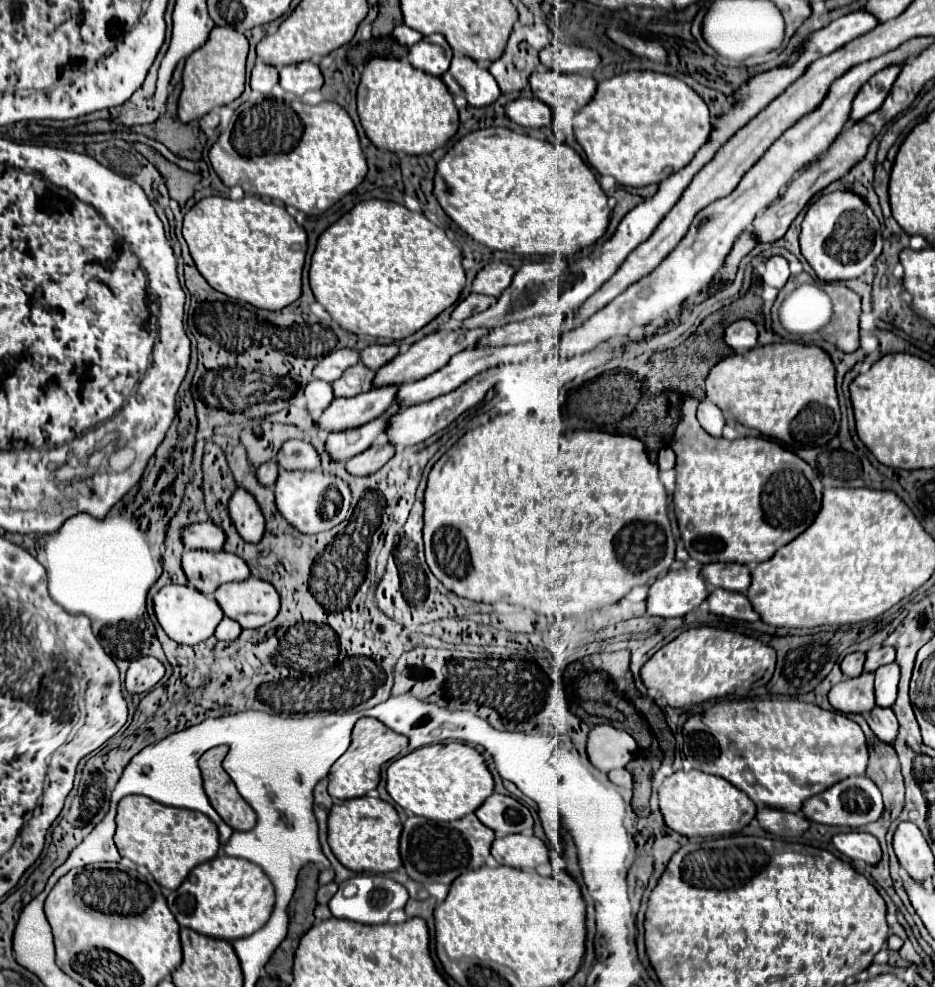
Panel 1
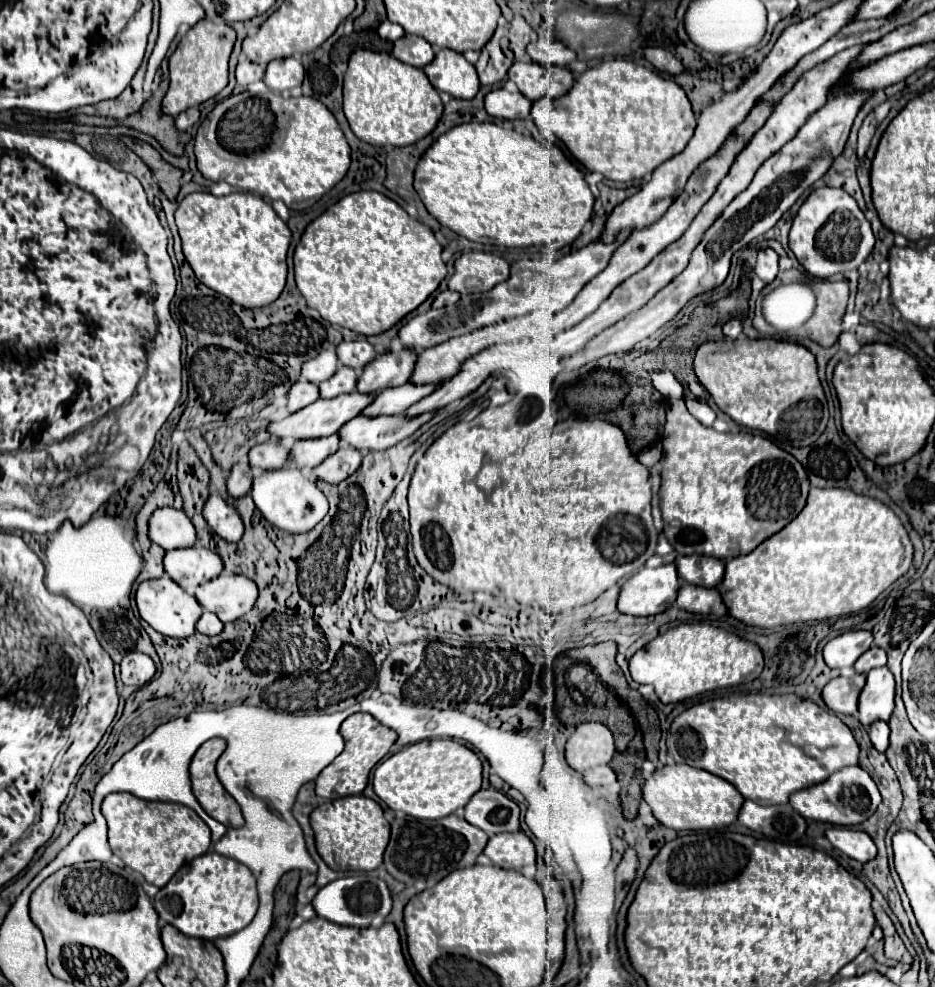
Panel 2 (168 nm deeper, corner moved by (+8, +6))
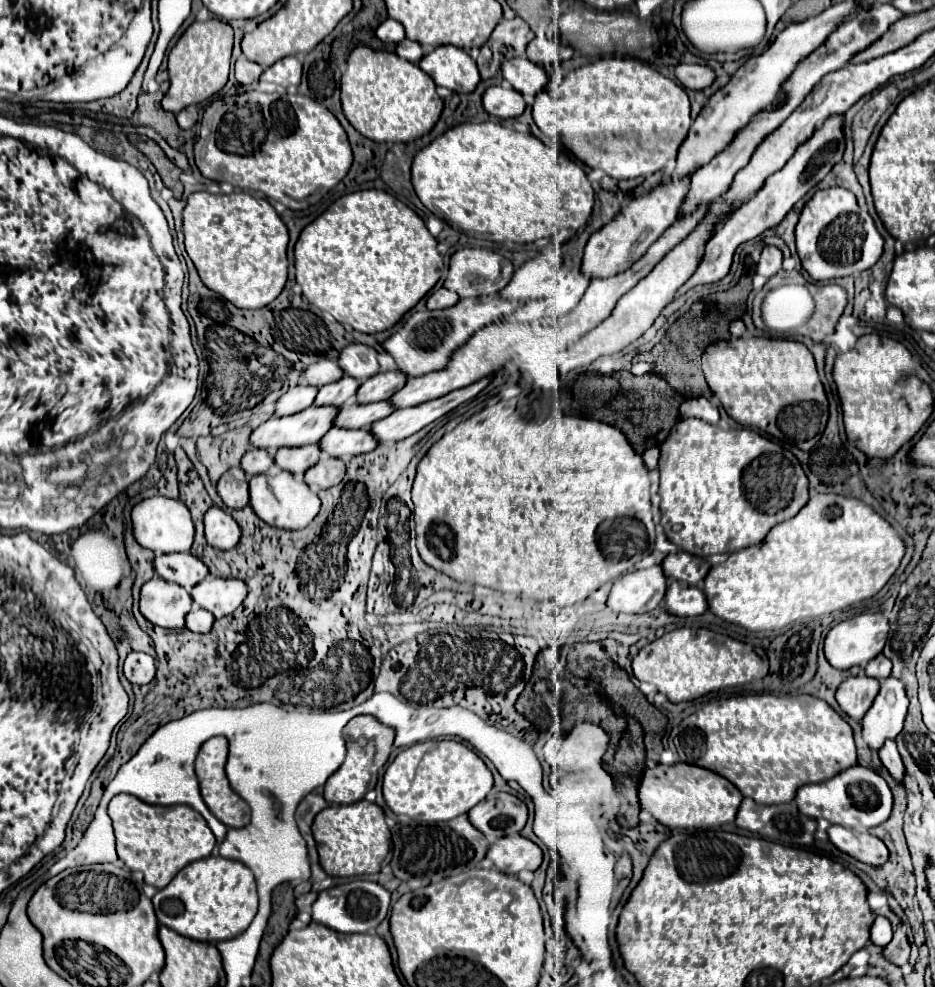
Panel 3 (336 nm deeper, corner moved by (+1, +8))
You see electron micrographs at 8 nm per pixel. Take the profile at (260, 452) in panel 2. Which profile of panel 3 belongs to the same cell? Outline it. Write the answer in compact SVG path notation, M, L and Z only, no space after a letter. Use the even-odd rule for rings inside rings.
M248 450L244 456L242 456L242 470L248 474L248 476L254 476L254 474L264 474L264 472L270 472L272 468L272 456L266 452L266 450Z

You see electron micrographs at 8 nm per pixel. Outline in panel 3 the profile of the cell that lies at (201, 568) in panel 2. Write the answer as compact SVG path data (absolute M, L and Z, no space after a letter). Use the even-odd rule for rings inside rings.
M190 552L154 556L152 566L160 578L164 578L166 582L176 582L186 590L192 590L208 576L208 568L204 566L204 562Z

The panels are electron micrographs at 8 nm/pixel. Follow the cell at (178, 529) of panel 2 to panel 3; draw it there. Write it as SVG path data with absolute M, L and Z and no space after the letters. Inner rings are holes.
M152 496L138 502L132 508L132 532L140 546L152 550L154 554L172 554L172 552L188 552L194 540L194 524L188 514L188 508L174 498Z

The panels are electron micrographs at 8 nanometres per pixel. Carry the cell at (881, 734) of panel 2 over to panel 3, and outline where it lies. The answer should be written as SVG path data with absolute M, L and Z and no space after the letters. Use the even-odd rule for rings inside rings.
M886 742L886 746L880 750L880 760L884 768L892 774L892 778L896 778L898 782L904 782L904 764L894 742Z

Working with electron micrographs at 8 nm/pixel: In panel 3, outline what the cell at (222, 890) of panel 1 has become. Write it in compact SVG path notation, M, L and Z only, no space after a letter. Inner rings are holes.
M208 856L184 866L174 880L152 898L162 926L200 942L220 942L242 934L256 916L258 894L250 868L238 860Z

